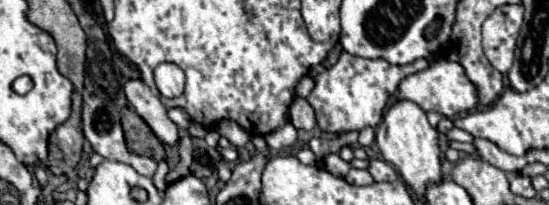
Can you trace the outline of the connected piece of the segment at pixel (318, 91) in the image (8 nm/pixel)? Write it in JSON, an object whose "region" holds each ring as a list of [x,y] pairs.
{"region":[[[343,51],[333,67],[329,67],[327,71],[315,77],[317,83],[311,95],[307,97],[307,101],[313,105],[317,115],[317,125],[325,133],[341,135],[349,131],[361,131],[365,127],[377,127],[385,111],[385,93],[393,95],[401,79],[417,71],[423,71],[427,67],[429,67],[429,59],[419,59],[415,63],[401,67],[401,65],[391,65],[385,59],[363,59]]]}

